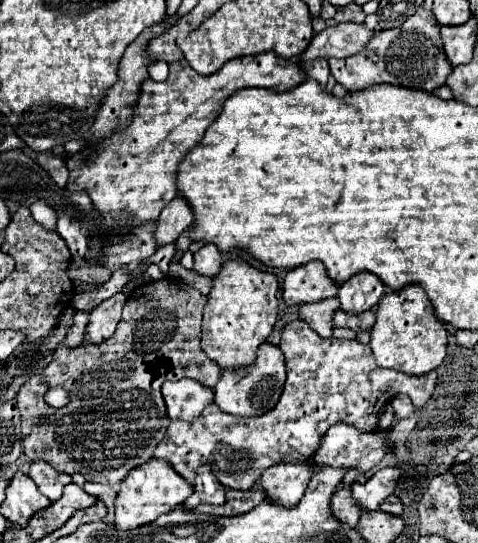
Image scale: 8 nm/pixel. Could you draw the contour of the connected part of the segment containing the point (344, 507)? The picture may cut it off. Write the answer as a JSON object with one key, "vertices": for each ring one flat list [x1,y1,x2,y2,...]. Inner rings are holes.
{"vertices":[[340,487,332,499,330,499,330,509,332,509,332,515,348,525,348,527,356,527,358,519,360,519,360,511,358,507,354,505,354,499,350,497,350,487]]}

